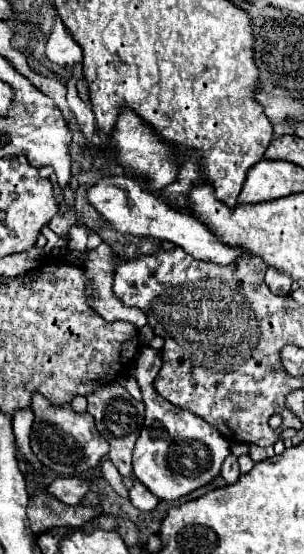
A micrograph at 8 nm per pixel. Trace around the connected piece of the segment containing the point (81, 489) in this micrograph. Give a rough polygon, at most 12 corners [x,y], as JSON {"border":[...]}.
{"border":[[59,477],[49,485],[59,501],[81,505],[93,479]]}

